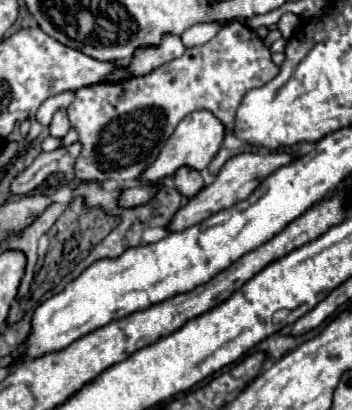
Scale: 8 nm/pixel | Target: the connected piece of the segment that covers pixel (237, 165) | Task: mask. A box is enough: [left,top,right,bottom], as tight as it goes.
[166,152,292,232]

